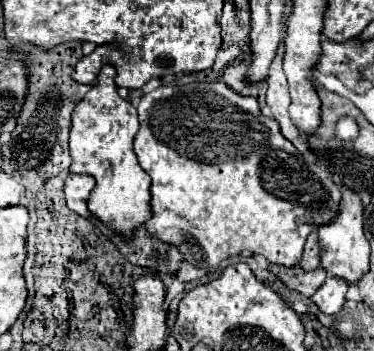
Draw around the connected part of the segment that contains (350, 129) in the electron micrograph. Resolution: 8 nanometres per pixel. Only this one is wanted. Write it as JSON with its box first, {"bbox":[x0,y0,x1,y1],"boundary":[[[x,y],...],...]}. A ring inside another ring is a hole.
{"bbox":[336,119,356,139],"boundary":[[[340,119],[340,123],[336,125],[336,131],[342,139],[354,139],[356,137],[356,123],[352,123],[352,119]]]}

